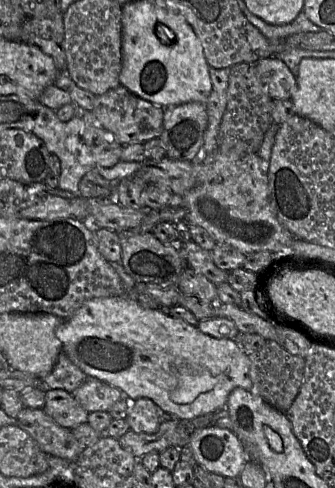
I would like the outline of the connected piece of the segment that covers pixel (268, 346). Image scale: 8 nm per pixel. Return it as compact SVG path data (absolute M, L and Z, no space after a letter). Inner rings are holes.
M267 341L257 351L248 353L250 360L250 392L262 397L275 409L286 412L296 399L304 379L305 357L291 354L277 341Z

